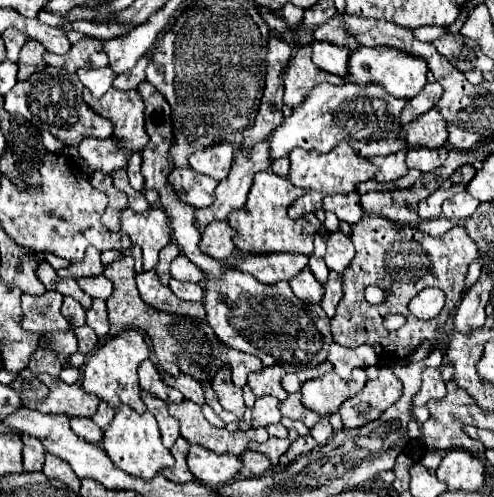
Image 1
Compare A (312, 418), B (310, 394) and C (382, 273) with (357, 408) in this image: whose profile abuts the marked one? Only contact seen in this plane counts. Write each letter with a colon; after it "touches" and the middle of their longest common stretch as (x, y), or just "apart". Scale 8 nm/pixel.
A: apart
B: touches (347, 399)
C: touches (387, 361)

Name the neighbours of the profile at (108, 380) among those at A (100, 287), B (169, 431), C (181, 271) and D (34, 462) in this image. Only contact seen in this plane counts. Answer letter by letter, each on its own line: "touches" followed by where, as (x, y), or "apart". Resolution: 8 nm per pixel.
A: apart
B: touches (142, 401)
C: apart
D: apart

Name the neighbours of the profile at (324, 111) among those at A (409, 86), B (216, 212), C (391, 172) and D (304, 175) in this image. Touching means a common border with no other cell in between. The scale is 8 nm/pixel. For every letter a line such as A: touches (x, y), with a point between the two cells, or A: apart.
A: touches (381, 87)
B: touches (268, 150)
C: touches (386, 155)
D: touches (331, 150)

